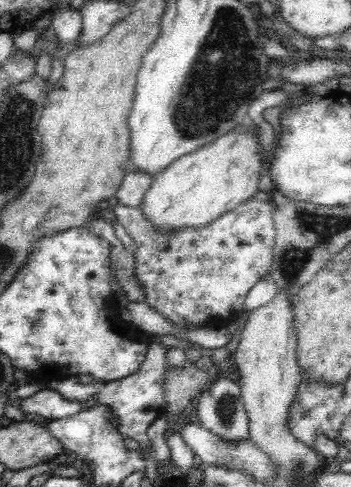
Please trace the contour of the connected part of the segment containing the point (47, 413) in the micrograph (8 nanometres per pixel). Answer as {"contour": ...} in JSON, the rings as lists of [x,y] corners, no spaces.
{"contour":[[[42,388],[34,396],[18,401],[17,406],[29,419],[60,420],[83,411],[80,400],[69,400],[49,388]]]}

